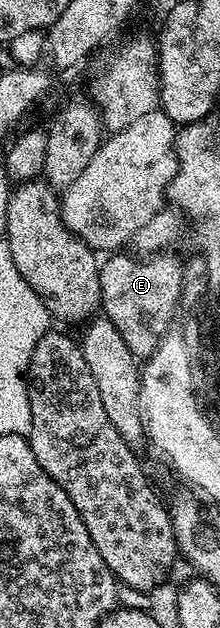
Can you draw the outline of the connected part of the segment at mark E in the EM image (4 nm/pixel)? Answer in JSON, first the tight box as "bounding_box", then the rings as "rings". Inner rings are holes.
{"bounding_box":[99,252,183,360],"rings":[[[115,252],[99,267],[102,313],[121,332],[125,348],[136,359],[146,360],[159,347],[164,334],[172,329],[175,309],[179,306],[179,285],[183,282],[183,266],[171,252],[151,257],[136,257],[127,252]]]}

